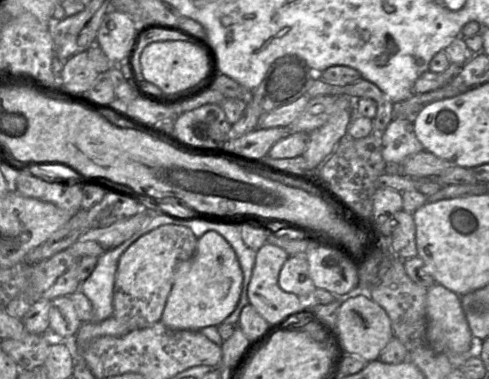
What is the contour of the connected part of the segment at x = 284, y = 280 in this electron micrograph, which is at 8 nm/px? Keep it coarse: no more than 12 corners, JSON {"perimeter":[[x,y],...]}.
{"perimeter":[[305,255],[289,256],[279,273],[285,292],[315,291]]}

